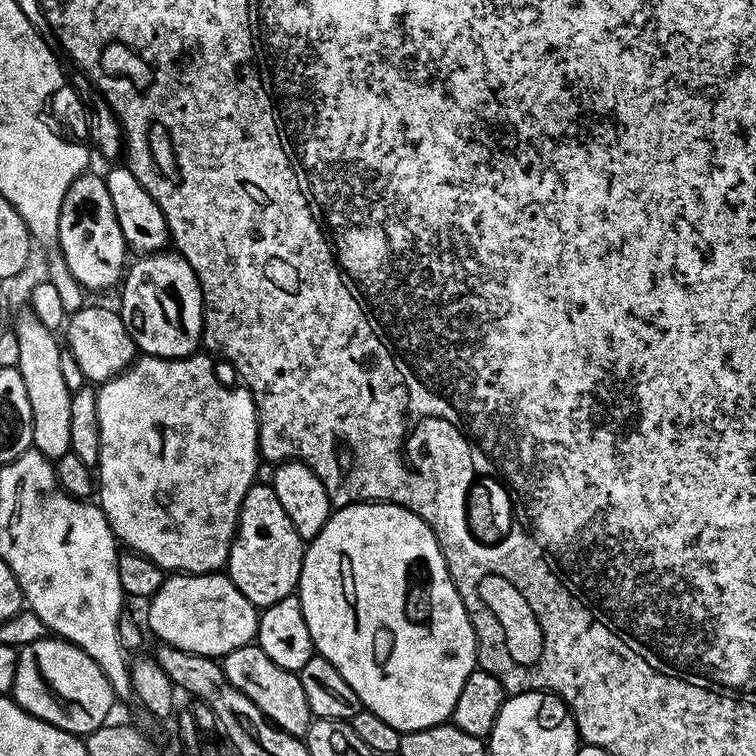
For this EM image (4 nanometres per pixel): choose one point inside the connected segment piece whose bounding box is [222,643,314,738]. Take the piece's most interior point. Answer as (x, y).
(278, 692)

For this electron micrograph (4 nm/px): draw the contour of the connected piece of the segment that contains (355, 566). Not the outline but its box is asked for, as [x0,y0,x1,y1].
[298,502,477,734]

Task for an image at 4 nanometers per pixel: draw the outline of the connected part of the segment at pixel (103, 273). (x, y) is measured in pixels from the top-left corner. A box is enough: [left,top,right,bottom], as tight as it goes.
[58,170,126,293]

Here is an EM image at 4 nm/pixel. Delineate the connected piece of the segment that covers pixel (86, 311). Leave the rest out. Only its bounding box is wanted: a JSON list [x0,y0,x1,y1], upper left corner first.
[66,306,138,385]

